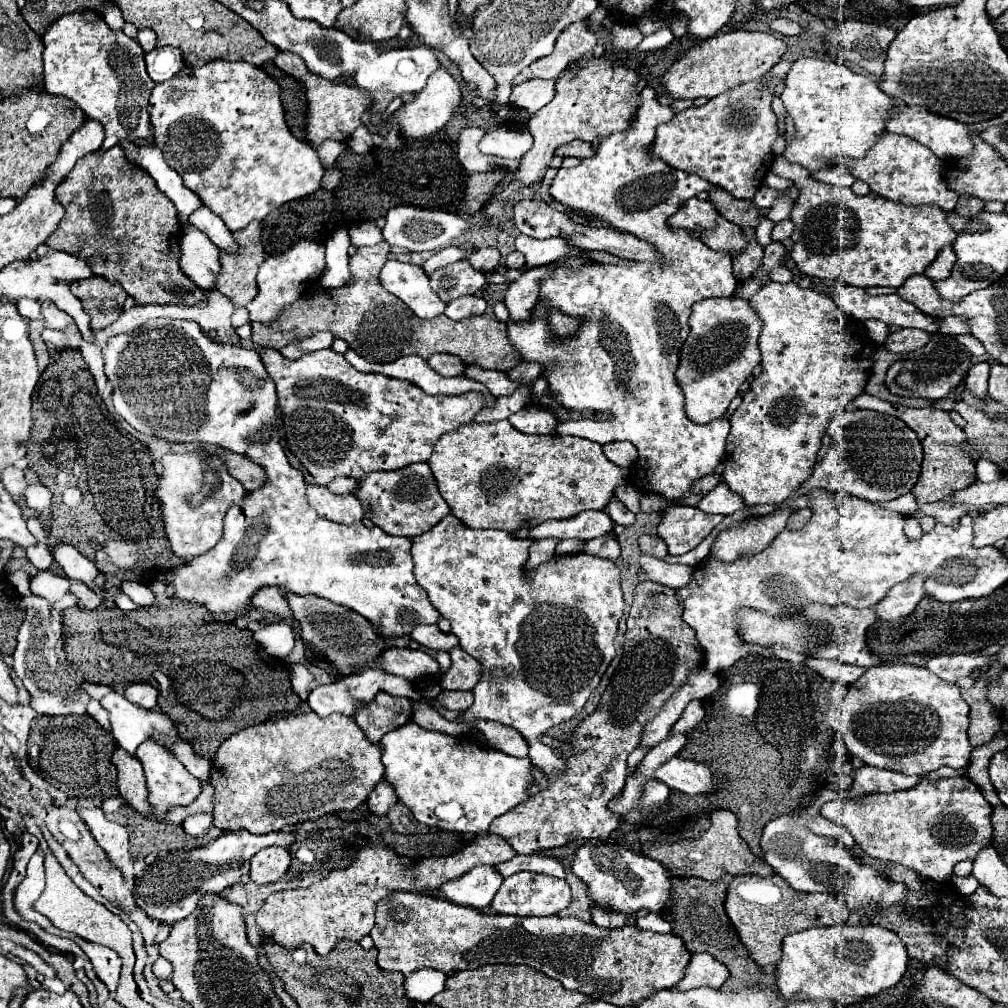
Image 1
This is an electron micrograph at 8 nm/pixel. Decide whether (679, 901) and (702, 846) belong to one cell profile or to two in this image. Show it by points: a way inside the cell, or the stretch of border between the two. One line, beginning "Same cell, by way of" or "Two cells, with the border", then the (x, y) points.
Two cells, with the border (670, 876), (698, 877), (701, 879), (706, 879), (710, 882), (716, 881), (717, 879), (720, 879), (723, 875), (726, 874), (731, 874), (732, 876)

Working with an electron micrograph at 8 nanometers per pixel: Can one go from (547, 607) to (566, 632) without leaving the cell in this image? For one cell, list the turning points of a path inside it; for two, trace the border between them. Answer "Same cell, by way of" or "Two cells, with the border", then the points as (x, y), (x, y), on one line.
Same cell, by way of (557, 621)

